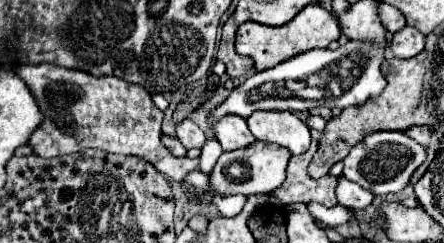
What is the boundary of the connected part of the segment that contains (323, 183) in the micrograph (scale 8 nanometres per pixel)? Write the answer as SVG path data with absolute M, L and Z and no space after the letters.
M314 139L306 153L290 159L288 171L286 171L286 181L284 181L284 185L280 185L278 191L274 191L274 197L280 199L284 205L306 203L306 201L316 201L324 207L338 205L338 201L336 201L338 177L324 175L320 179L312 179L308 175L308 163L316 155L316 151L318 151L318 141Z

